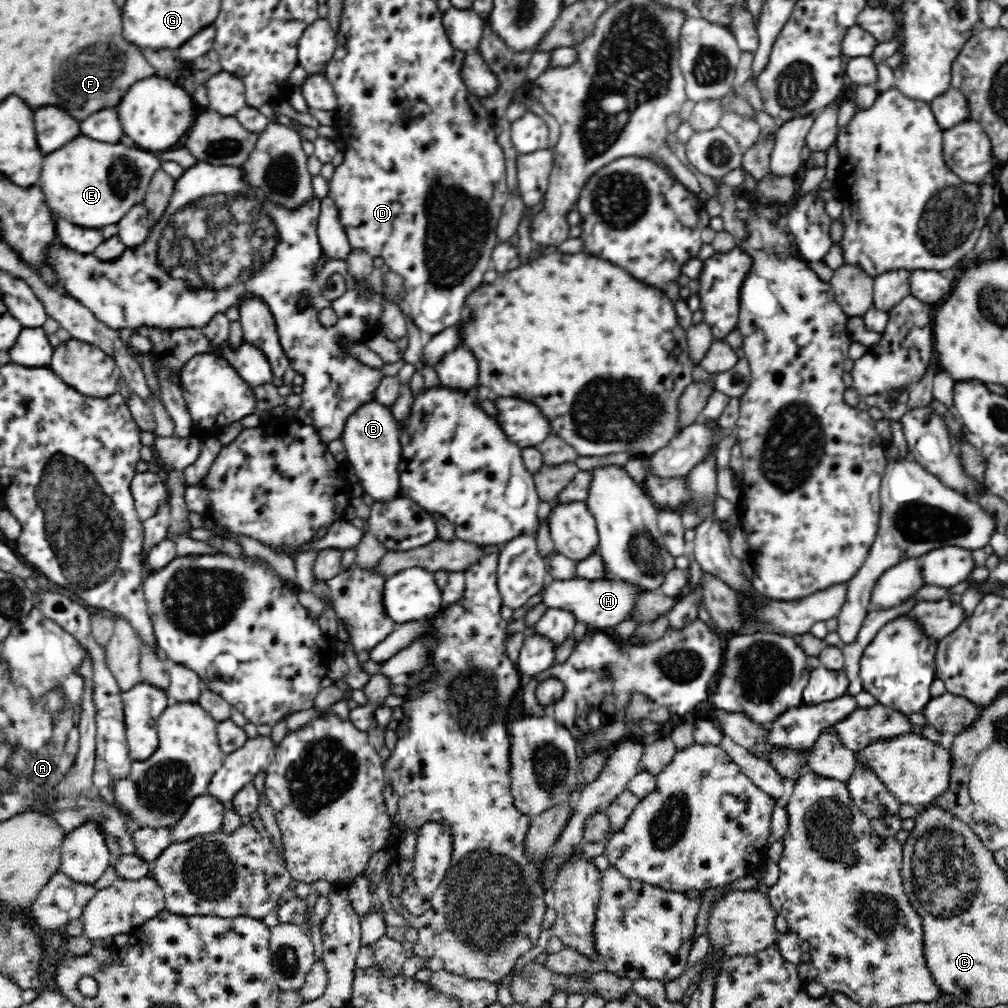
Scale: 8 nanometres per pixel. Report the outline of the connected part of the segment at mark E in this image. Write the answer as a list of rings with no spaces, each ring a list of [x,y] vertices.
[[[80,134],[44,158],[38,184],[42,186],[48,207],[60,218],[84,228],[104,228],[116,224],[136,202],[146,198],[148,182],[161,163],[160,157],[150,151],[133,149],[121,142],[100,142]]]

